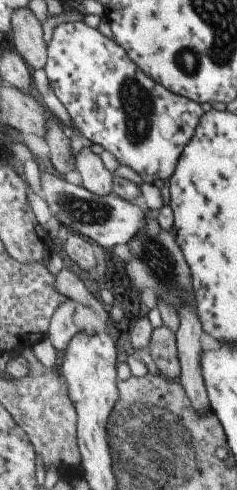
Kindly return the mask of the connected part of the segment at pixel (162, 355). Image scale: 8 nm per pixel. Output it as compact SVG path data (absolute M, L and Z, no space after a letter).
M161 326L152 329L147 348L159 374L177 380L180 366L173 332Z

